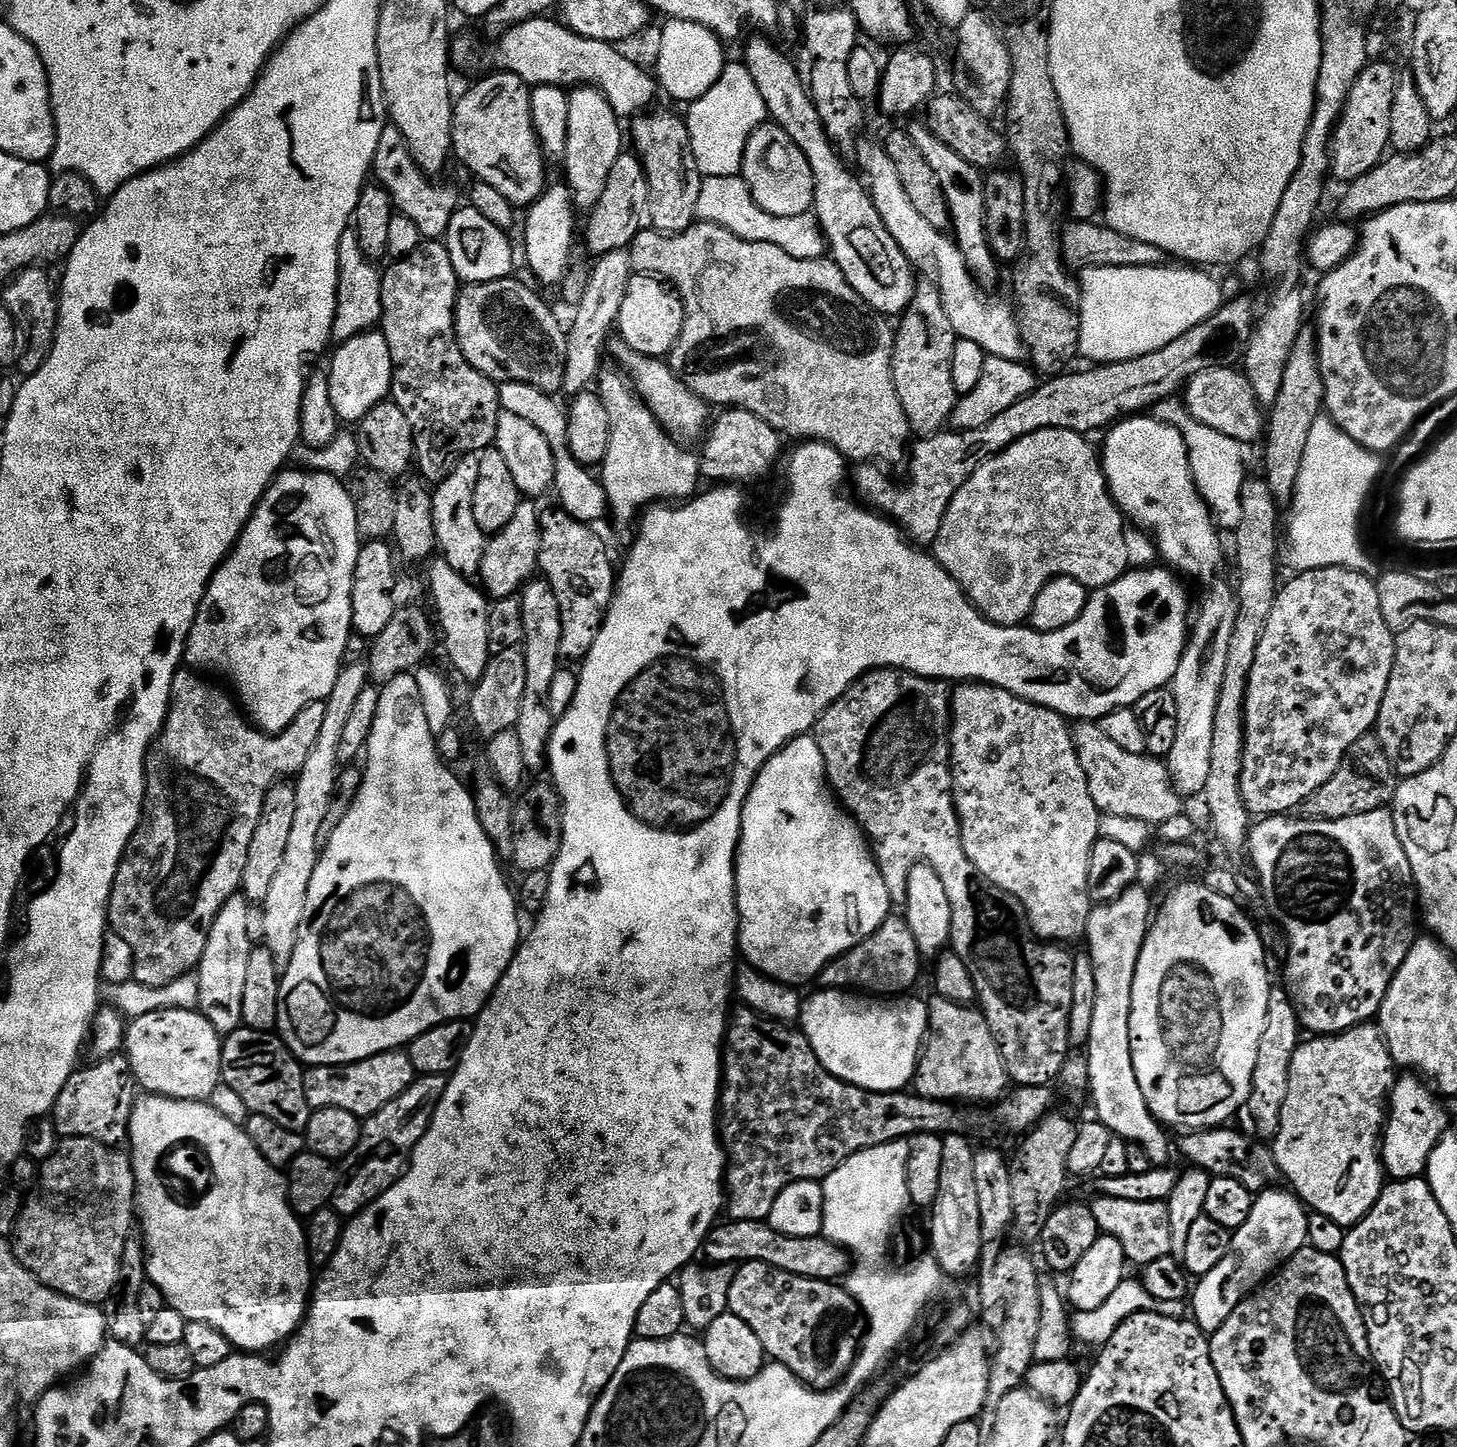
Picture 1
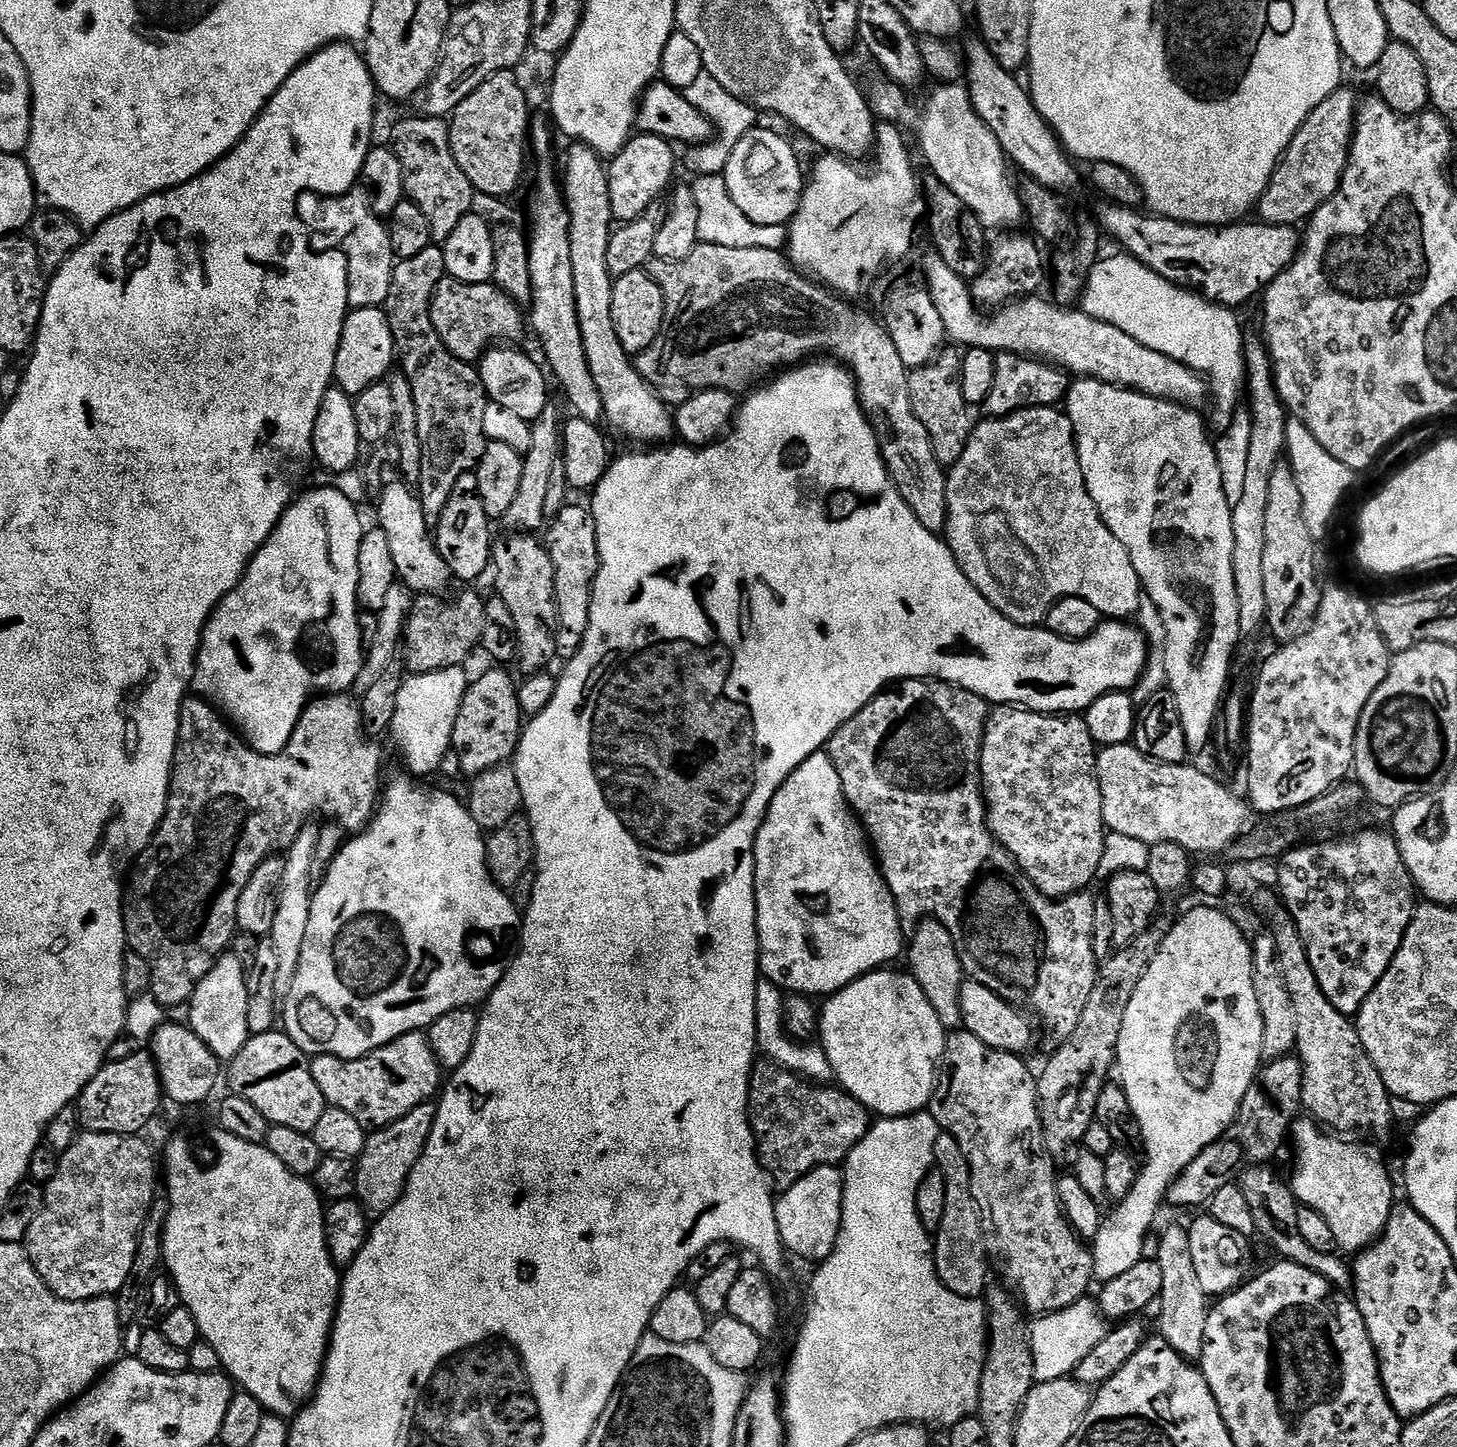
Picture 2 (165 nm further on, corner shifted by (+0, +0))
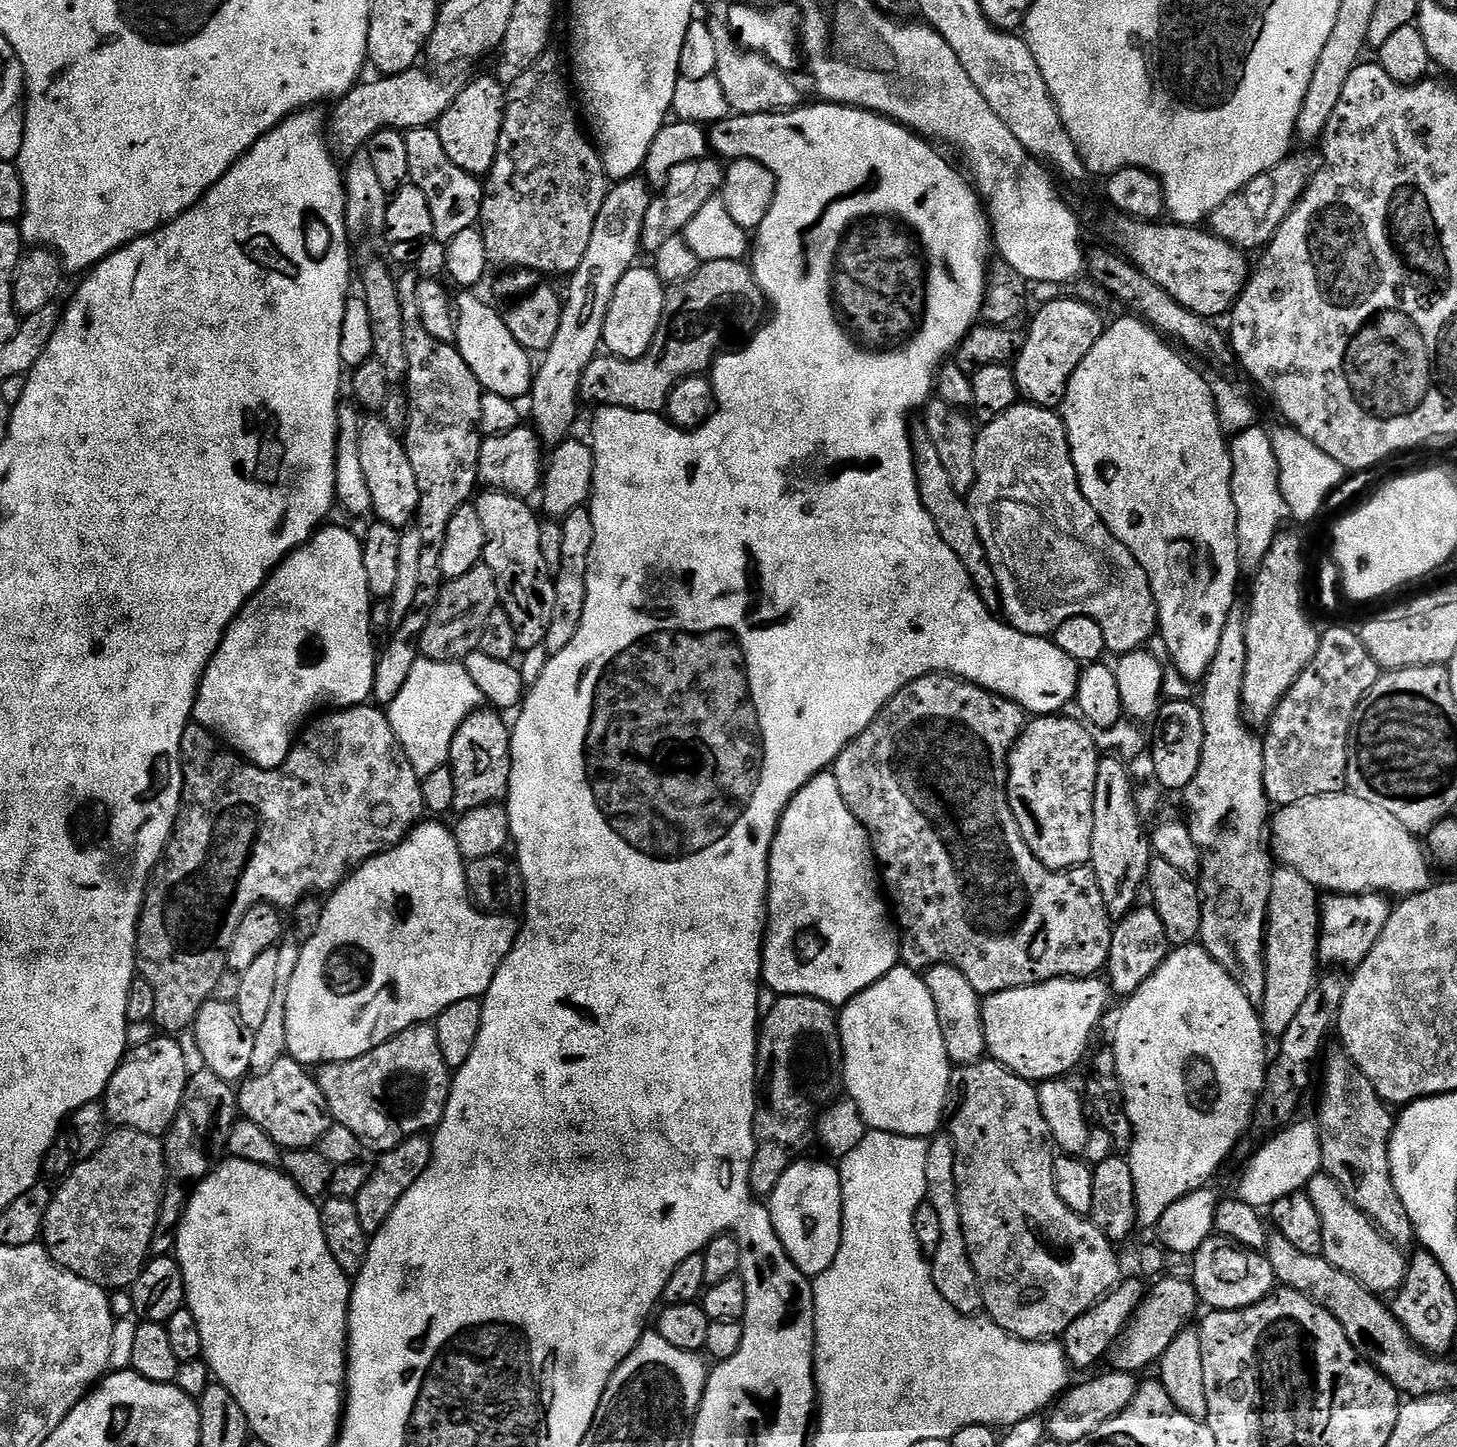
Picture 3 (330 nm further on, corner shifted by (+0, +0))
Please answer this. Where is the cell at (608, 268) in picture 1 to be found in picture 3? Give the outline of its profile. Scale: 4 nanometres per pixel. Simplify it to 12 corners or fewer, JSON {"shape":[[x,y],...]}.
{"shape":[[705,158],[674,166],[653,195],[641,249],[681,235],[717,199],[726,168]]}

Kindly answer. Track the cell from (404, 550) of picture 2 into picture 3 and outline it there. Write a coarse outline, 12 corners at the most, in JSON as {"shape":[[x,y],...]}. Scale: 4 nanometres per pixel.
{"shape":[[384,419],[361,423],[362,472],[379,523],[420,510],[414,466]]}

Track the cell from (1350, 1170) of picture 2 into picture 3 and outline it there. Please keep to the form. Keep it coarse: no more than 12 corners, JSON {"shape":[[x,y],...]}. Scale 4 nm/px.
{"shape":[[1334,1177],[1306,1191],[1324,1259],[1377,1294],[1399,1292],[1405,1253]]}

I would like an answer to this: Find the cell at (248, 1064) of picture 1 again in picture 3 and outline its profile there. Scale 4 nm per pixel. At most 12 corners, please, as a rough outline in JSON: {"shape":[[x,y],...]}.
{"shape":[[297,1060],[238,1088],[238,1112],[281,1150],[316,1148],[334,1123]]}

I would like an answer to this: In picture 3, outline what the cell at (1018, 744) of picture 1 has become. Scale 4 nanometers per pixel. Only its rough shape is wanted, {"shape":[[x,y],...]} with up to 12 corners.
{"shape":[[1029,719],[1008,801],[1051,872],[1090,861],[1101,757],[1085,725]]}

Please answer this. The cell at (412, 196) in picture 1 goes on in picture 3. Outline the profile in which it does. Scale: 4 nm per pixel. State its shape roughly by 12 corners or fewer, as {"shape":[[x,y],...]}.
{"shape":[[435,127],[409,128],[409,181],[447,246],[479,225],[484,185]]}

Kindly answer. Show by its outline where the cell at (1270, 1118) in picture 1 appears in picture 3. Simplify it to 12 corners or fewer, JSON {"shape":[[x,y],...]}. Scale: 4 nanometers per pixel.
{"shape":[[1293,868],[1270,882],[1264,935],[1269,1037],[1318,979],[1321,893]]}

